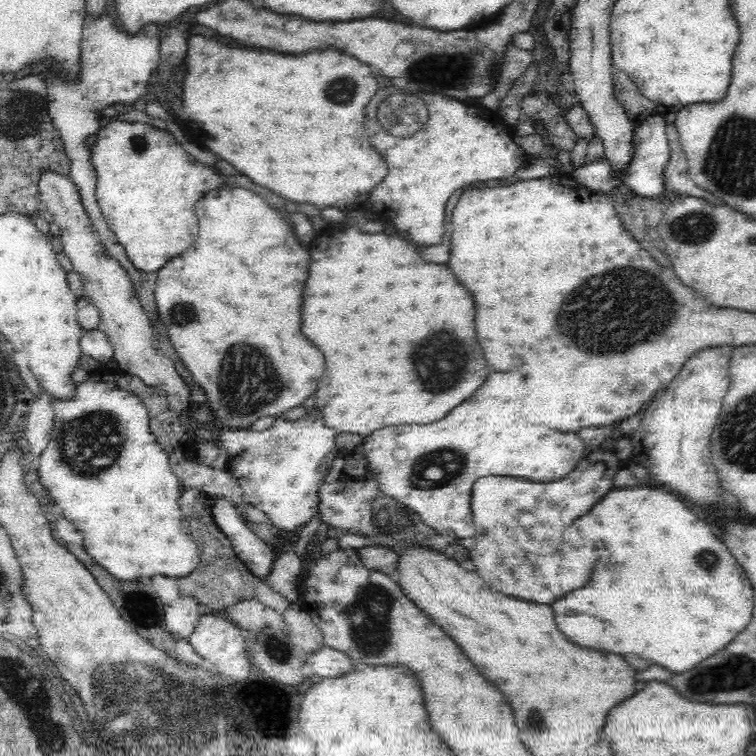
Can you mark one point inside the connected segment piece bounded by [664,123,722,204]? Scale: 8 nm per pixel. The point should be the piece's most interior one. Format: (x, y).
(678, 183)

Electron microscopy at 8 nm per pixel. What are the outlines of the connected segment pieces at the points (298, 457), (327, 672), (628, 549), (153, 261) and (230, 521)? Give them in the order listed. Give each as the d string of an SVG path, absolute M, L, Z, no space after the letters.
M193 380L189 388L189 414L196 423L212 426L220 438L216 446L226 450L230 457L229 474L244 490L246 502L264 512L273 522L273 526L287 535L300 530L312 518L318 516L318 487L332 466L332 459L337 455L335 442L338 432L326 426L320 410L309 410L297 420L290 421L278 416L269 428L261 431L253 429L232 429L218 423L214 409L210 407L206 391Z
M322 643L319 649L308 653L305 659L306 664L312 666L314 674L318 674L321 678L345 675L356 665L350 662L350 657L346 653L336 650L326 643Z
M634 486L610 488L582 516L574 518L566 536L574 530L570 542L578 540L584 546L592 546L596 562L592 566L592 578L584 588L568 592L552 604L558 628L566 638L604 652L634 652L672 672L686 672L732 642L752 620L752 585L713 526L702 518L698 520L696 514L699 512L692 512L672 492Z
M114 119L104 125L93 142L90 163L96 171L95 194L98 206L118 242L126 247L126 255L142 272L158 272L174 256L180 256L198 236L198 220L194 214L196 200L210 188L222 184L222 176L210 166L192 158L166 130L142 122Z
M212 498L212 514L217 527L231 542L238 558L246 564L250 572L258 577L270 570L270 565L277 554L241 518L234 505L223 498Z

